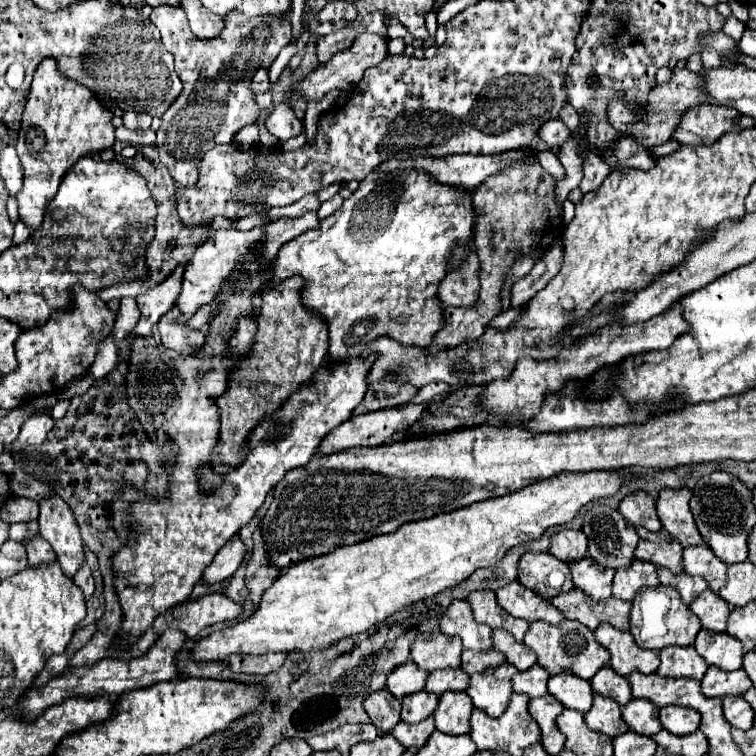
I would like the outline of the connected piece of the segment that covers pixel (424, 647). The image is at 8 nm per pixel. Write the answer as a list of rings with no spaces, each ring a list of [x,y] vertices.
[[[438,630],[420,634],[414,646],[410,648],[412,660],[418,668],[434,672],[442,668],[460,668],[462,642],[458,636],[446,636]]]

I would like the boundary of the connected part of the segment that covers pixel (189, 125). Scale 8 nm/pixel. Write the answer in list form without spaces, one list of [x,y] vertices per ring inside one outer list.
[[[158,6],[152,10],[150,14],[150,22],[160,30],[162,34],[162,44],[164,48],[174,56],[176,62],[176,72],[180,76],[180,80],[184,82],[184,90],[178,96],[178,102],[174,102],[162,116],[162,126],[156,132],[156,146],[160,152],[160,160],[164,162],[164,166],[170,170],[170,176],[174,176],[174,180],[178,184],[194,184],[196,180],[196,168],[198,168],[198,160],[202,160],[206,146],[212,148],[214,144],[230,144],[234,134],[246,126],[256,122],[256,100],[254,94],[250,92],[250,80],[256,74],[258,68],[268,68],[278,52],[282,50],[282,46],[286,46],[292,40],[292,24],[290,24],[290,12],[286,12],[284,16],[264,16],[262,24],[256,24],[256,18],[246,18],[246,14],[242,12],[228,12],[224,16],[226,20],[226,28],[222,30],[222,34],[214,40],[198,40],[192,36],[190,28],[188,28],[188,20],[186,14],[182,12],[182,8],[170,8],[170,6]]]

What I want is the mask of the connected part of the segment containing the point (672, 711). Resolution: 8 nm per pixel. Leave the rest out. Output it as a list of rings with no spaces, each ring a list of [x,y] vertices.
[[[664,706],[660,710],[660,722],[662,722],[662,726],[668,732],[686,736],[686,734],[692,734],[692,732],[698,730],[700,716],[692,708],[684,708],[684,706]]]

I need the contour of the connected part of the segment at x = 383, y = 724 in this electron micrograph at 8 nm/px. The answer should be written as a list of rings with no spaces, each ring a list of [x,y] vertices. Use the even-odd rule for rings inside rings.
[[[388,690],[372,692],[366,698],[364,708],[366,708],[372,724],[380,732],[390,732],[400,722],[400,700],[394,698]]]

